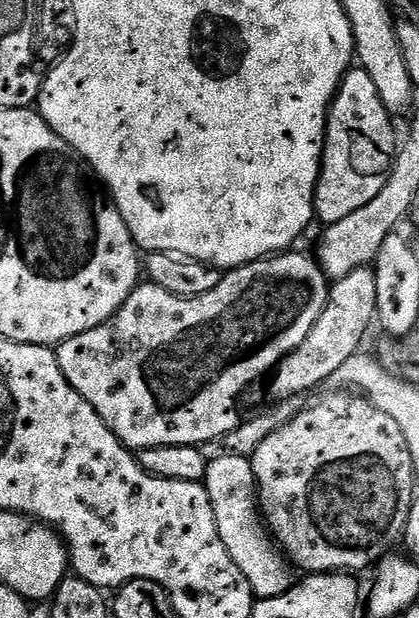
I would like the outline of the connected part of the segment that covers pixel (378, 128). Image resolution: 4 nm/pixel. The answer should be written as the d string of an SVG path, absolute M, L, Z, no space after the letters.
M359 68L349 69L348 73L336 89L336 97L332 100L332 107L328 109L328 127L324 133L324 157L320 160L320 175L316 181L316 212L315 217L321 218L324 226L333 226L338 220L346 220L350 212L358 212L388 182L392 171L392 164L398 149L396 130L392 127L393 115L382 104L382 96L378 96L378 88L374 88L374 80L366 76L366 72Z

